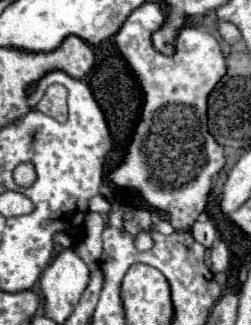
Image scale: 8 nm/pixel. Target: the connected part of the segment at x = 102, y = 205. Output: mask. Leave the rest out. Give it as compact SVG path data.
M94 196L94 198L90 200L90 210L92 210L92 212L100 212L100 214L110 214L112 206L110 206L110 202L108 202L106 198Z

